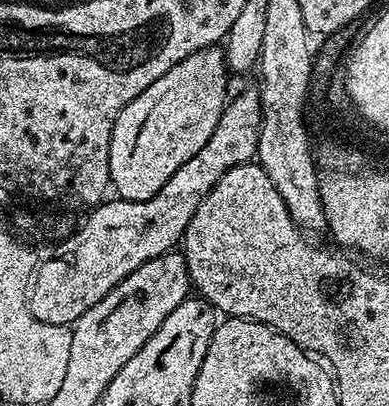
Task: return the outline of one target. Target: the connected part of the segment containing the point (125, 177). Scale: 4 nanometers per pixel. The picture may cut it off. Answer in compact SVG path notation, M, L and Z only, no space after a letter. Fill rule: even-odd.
M213 46L201 48L188 58L176 62L168 74L156 78L144 94L132 98L114 123L112 130L112 142L110 143L110 183L113 191L123 200L147 200L160 191L164 182L192 158L192 154L199 152L212 138L212 130L216 130L216 122L220 122L220 114L226 108L228 95L226 96L226 54L221 47Z

